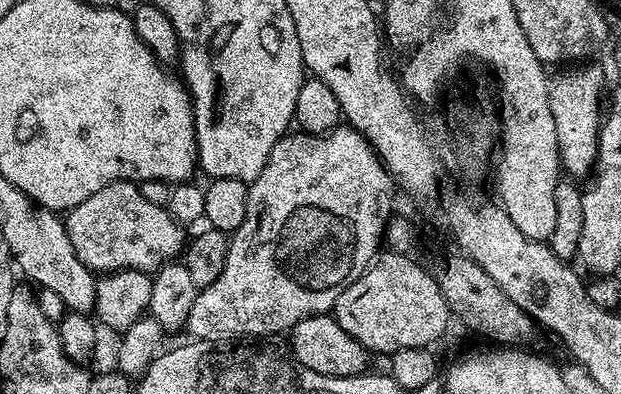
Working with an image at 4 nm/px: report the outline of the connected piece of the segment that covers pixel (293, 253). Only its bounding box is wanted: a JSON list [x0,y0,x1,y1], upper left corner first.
[184,127,396,339]

